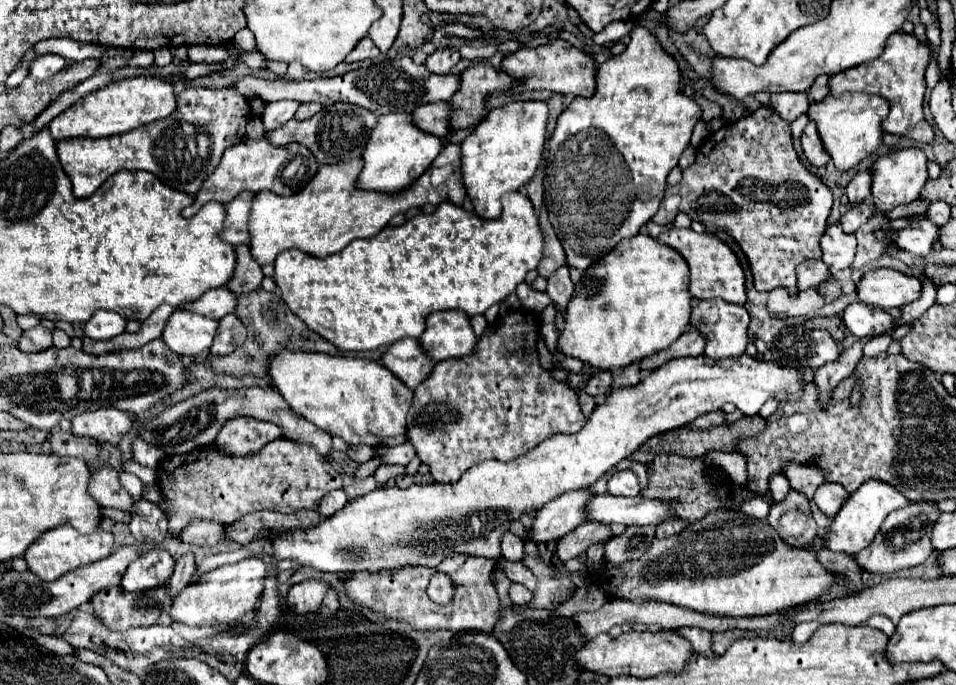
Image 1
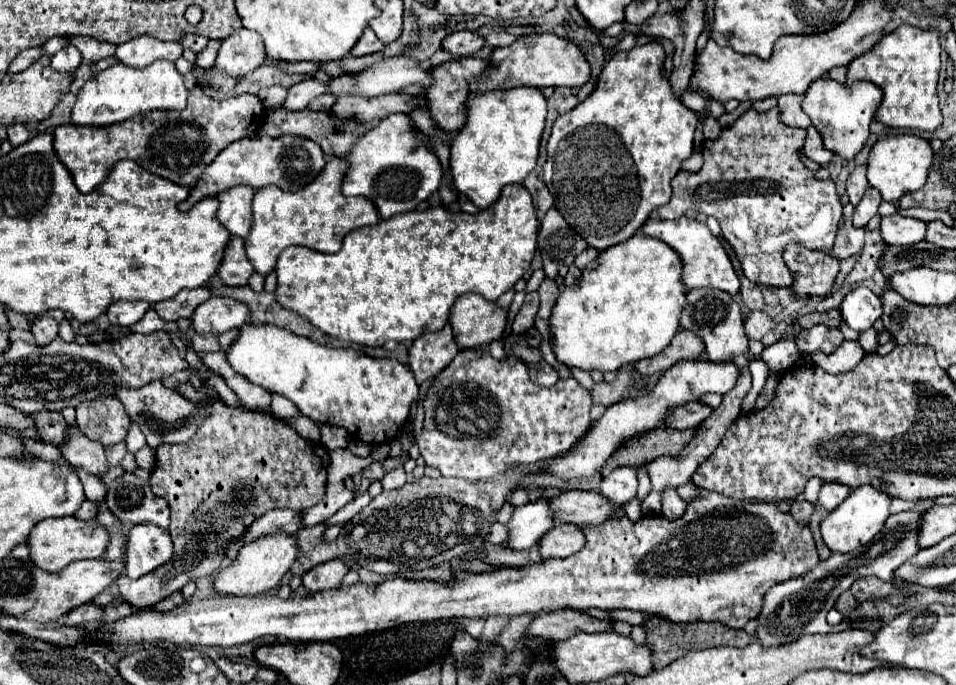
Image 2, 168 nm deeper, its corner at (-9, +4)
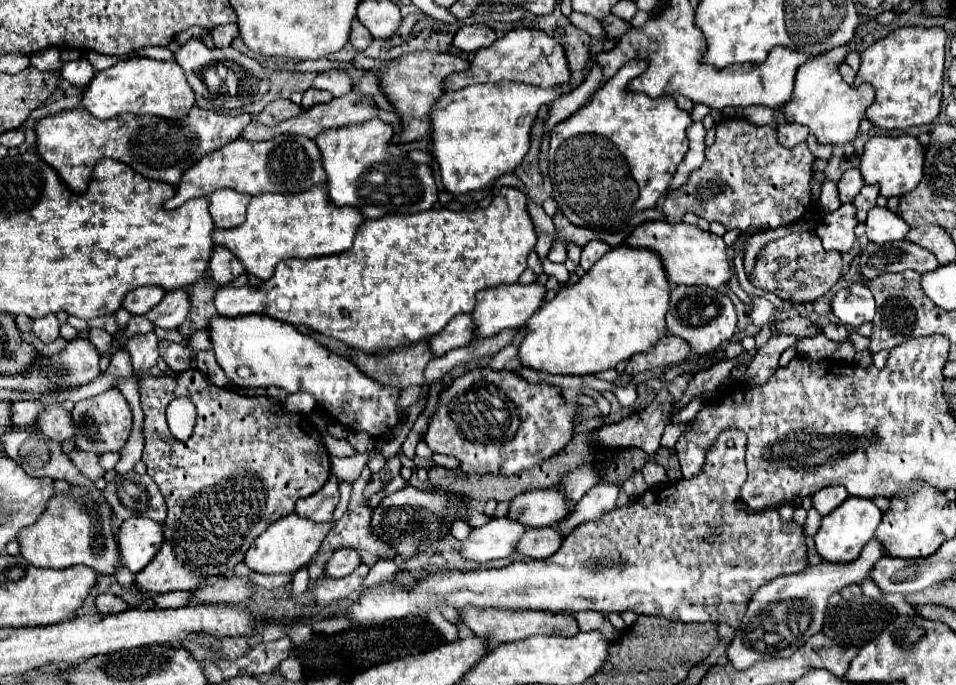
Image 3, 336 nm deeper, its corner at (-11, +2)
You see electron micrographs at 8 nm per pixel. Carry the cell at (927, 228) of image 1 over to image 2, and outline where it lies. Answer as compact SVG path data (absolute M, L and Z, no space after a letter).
M896 213L882 217L878 231L888 245L914 245L924 239L926 223Z

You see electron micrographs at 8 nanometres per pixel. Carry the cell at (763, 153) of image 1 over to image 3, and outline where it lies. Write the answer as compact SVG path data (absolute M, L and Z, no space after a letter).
M722 119L716 129L714 145L706 147L706 159L700 169L692 171L688 181L670 191L662 203L664 221L680 223L684 213L696 213L706 221L718 221L726 231L740 231L732 251L744 251L750 239L748 229L778 229L792 227L806 219L814 207L810 191L814 155L806 143L784 149L776 141L776 131L770 125L754 125L748 119Z

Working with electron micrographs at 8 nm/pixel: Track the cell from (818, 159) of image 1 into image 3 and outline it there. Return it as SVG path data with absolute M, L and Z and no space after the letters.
M810 135L810 137L806 139L806 143L808 143L808 147L810 147L810 151L812 151L812 155L814 155L816 159L830 159L830 155L832 155L832 145L820 145L814 135Z

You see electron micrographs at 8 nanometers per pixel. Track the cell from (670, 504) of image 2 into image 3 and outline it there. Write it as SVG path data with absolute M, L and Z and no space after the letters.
M648 463L648 465L644 465L642 475L644 475L644 479L646 479L646 483L648 483L650 487L656 487L656 485L668 483L666 471L664 471L664 469L662 469L658 463Z

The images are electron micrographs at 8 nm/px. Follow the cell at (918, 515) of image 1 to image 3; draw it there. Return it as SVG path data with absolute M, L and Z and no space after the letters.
M872 539L862 549L860 557L850 563L822 561L820 565L810 565L800 573L776 577L768 585L760 587L748 605L742 627L736 631L736 637L726 649L732 665L736 669L748 669L750 665L754 665L754 661L760 659L790 657L800 645L808 641L808 637L822 631L828 599L846 585L870 579L876 561L880 561L882 557L888 557L884 545L878 539Z

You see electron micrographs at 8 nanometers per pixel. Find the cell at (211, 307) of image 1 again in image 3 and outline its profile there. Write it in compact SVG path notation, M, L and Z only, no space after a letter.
M180 289L176 293L166 293L160 305L156 305L152 313L146 313L146 319L150 319L156 327L176 329L186 321L190 309L192 309L190 295L184 289Z

